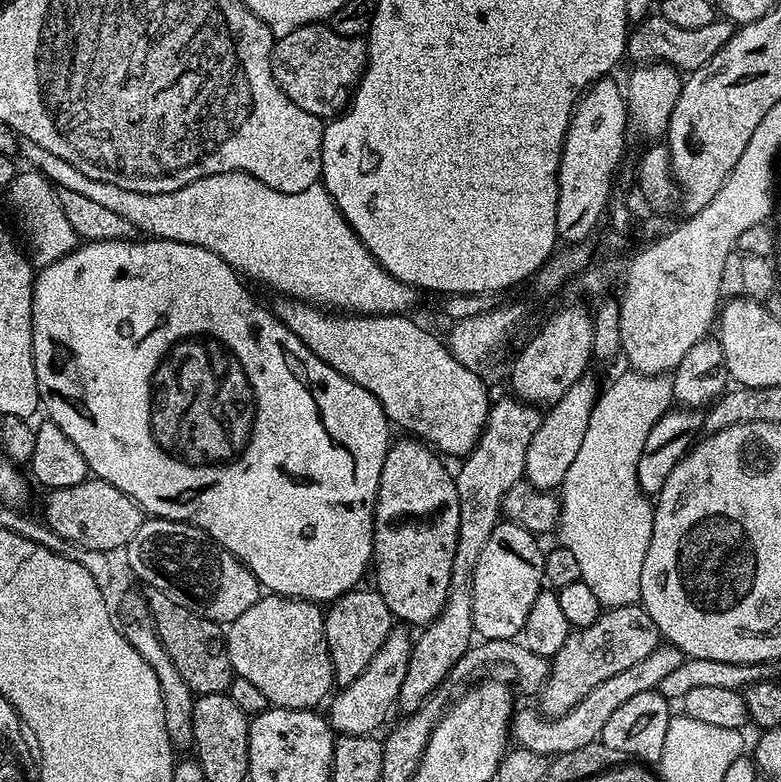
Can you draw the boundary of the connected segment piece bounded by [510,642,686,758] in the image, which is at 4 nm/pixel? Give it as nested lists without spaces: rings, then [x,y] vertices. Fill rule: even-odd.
[[[661,642],[653,652],[646,654],[646,658],[642,658],[642,662],[622,670],[622,674],[614,674],[614,678],[606,678],[602,686],[594,686],[594,690],[590,690],[590,694],[586,694],[586,698],[582,698],[582,702],[578,702],[578,706],[574,706],[566,714],[553,718],[541,714],[535,707],[524,708],[521,712],[519,709],[512,718],[511,739],[521,748],[534,750],[549,758],[564,756],[587,744],[597,743],[602,734],[602,726],[606,726],[610,714],[614,714],[618,706],[623,706],[629,698],[634,698],[634,694],[657,691],[662,678],[678,670],[685,659],[684,653],[678,651],[673,644]]]

